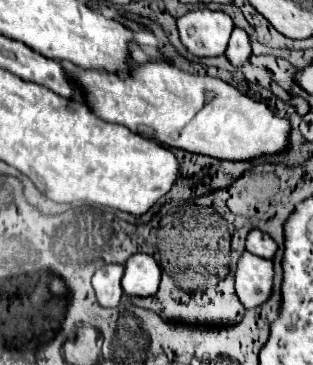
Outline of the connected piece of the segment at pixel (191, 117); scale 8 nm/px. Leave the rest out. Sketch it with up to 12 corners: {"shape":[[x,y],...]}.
{"shape":[[150,60],[76,72],[102,120],[250,160],[290,124],[220,78]]}

